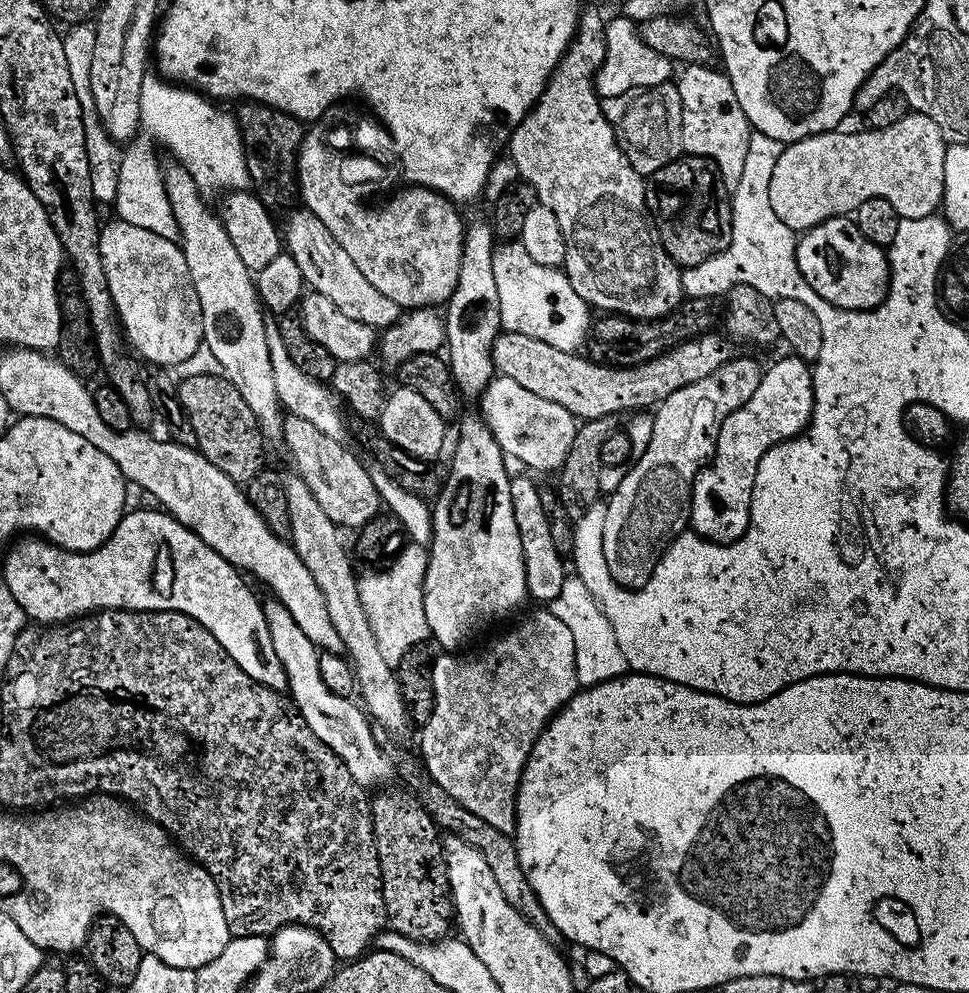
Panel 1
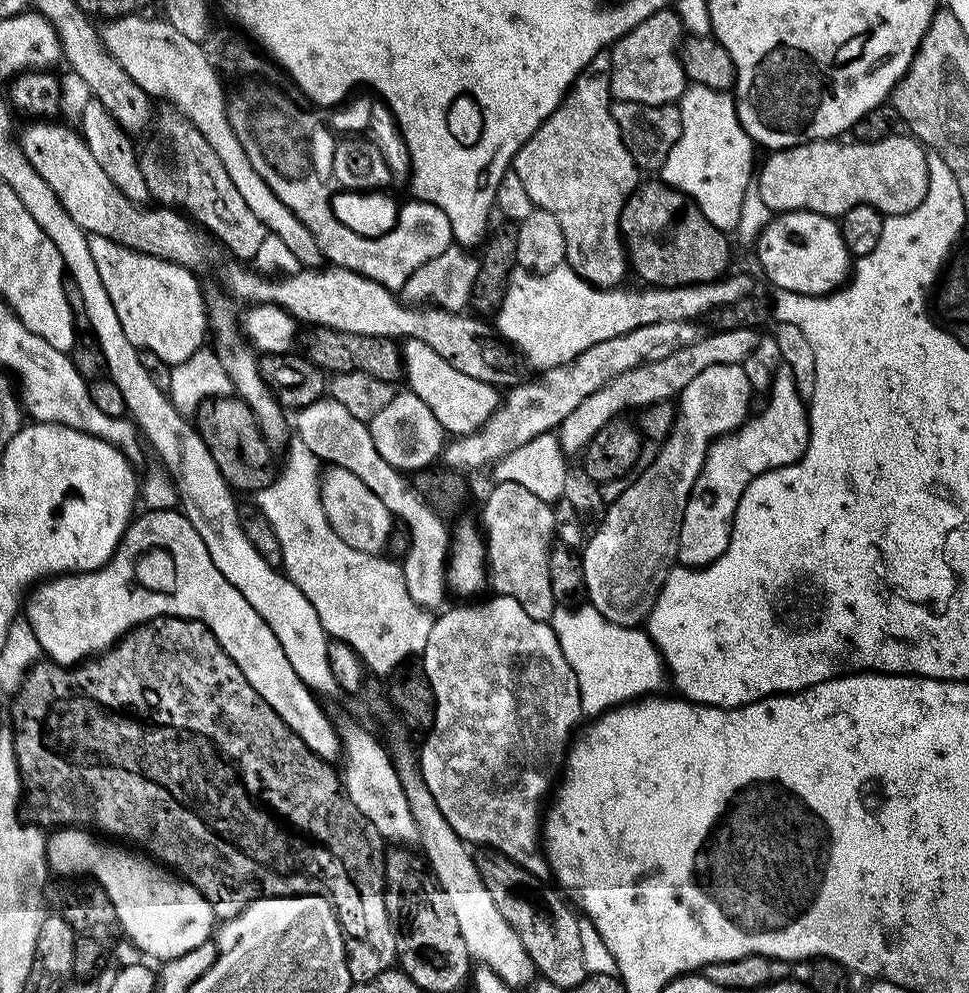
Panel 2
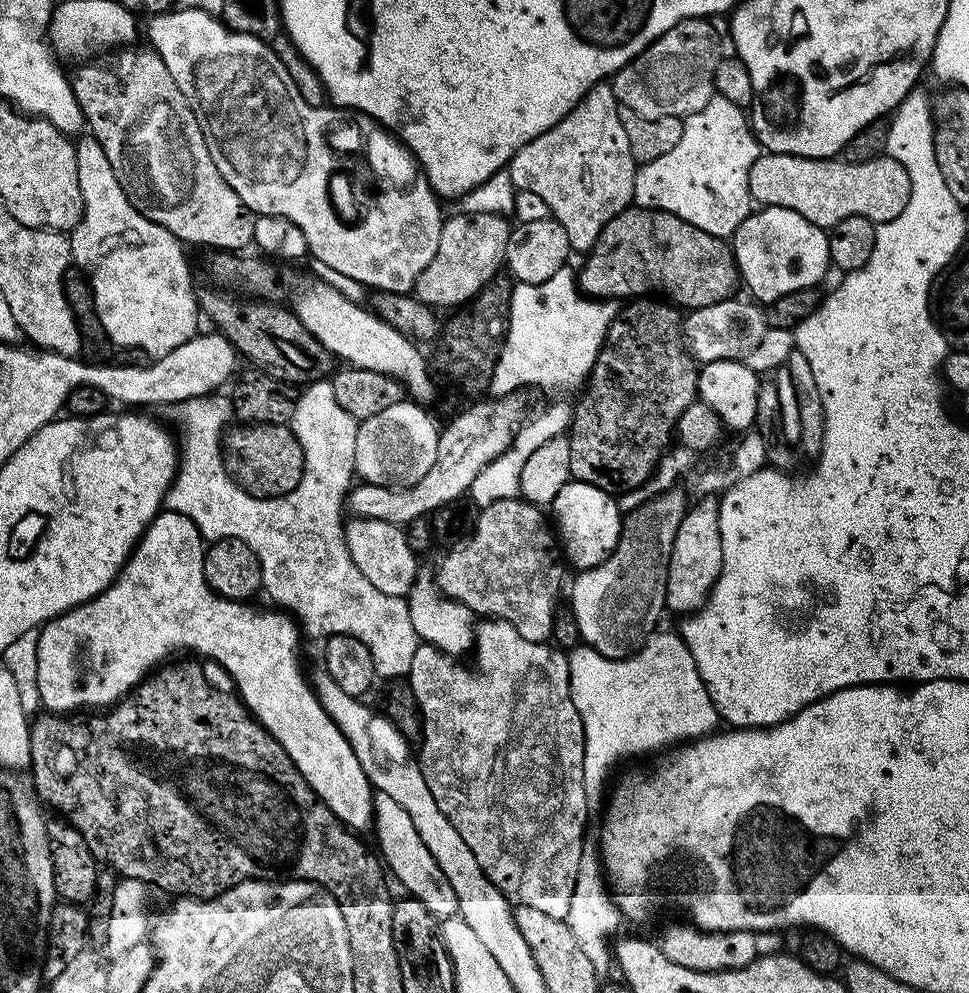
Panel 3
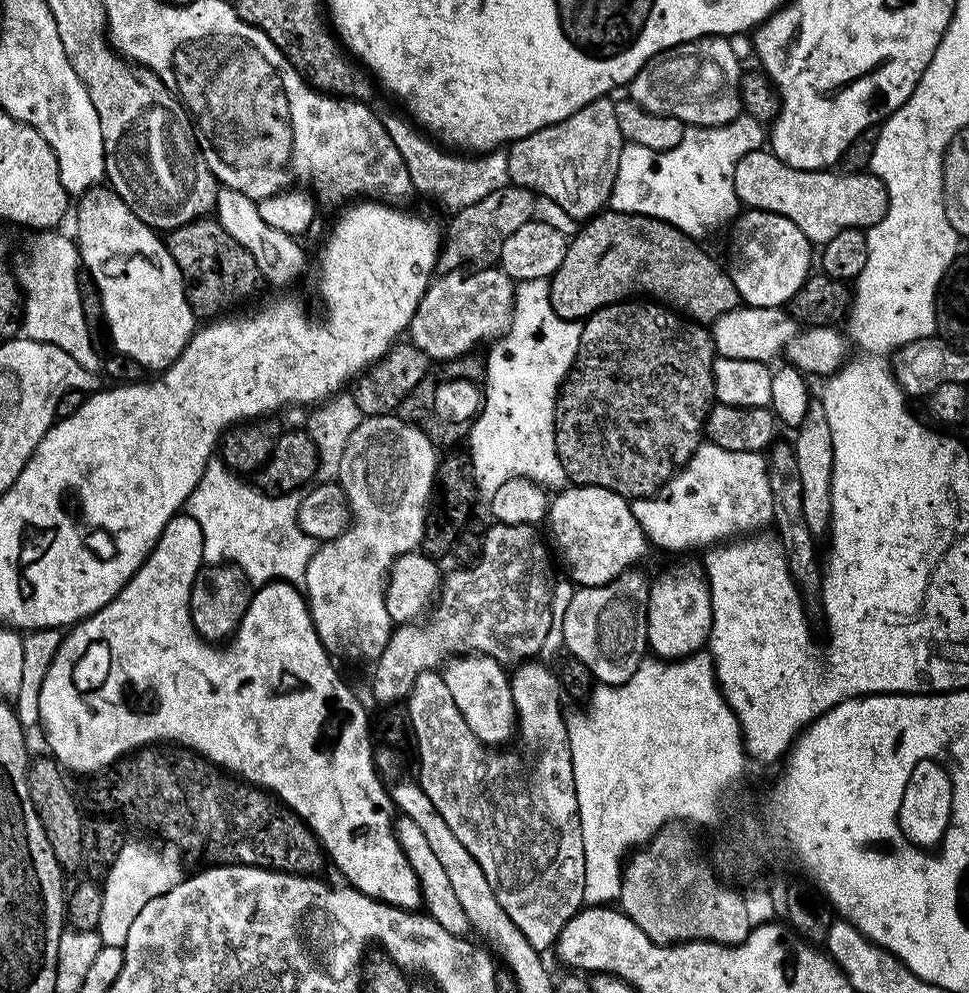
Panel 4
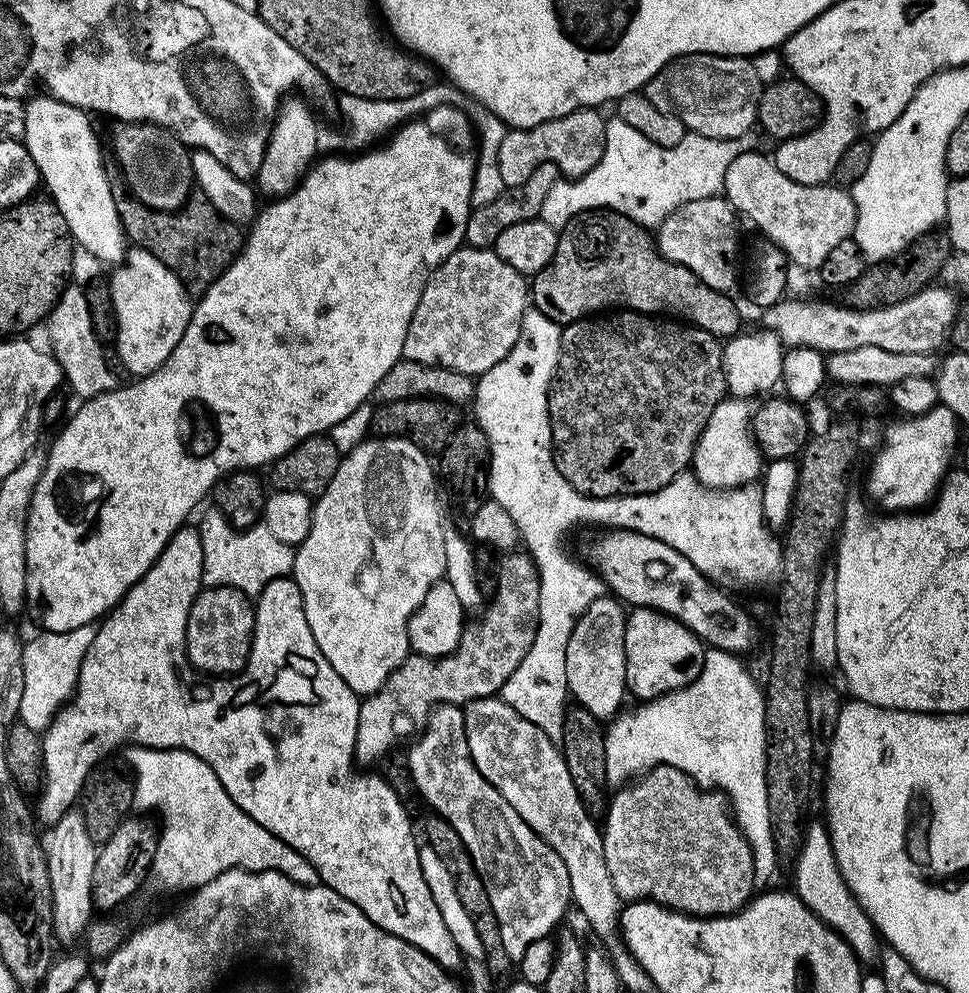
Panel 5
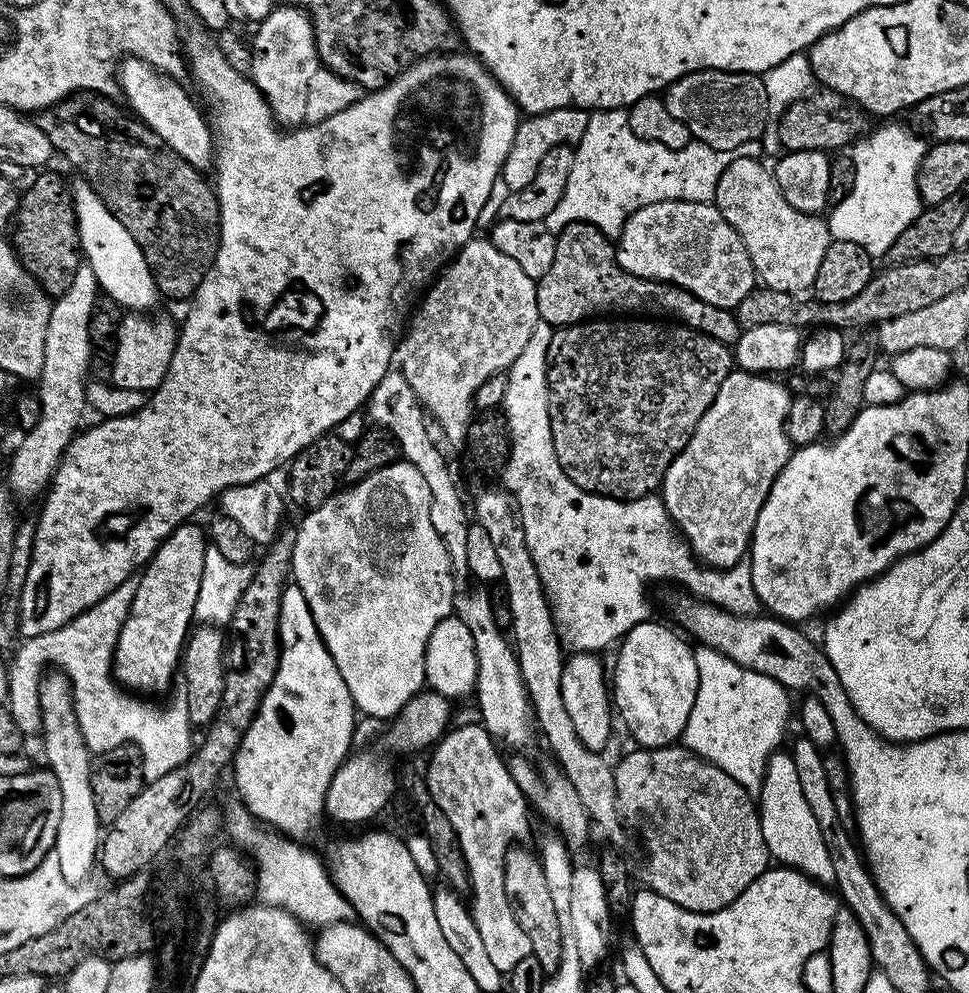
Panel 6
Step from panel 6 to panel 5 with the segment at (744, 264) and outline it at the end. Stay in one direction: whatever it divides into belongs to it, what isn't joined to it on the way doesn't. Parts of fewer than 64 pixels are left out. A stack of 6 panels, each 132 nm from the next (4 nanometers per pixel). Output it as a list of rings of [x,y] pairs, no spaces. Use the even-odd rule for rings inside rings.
[[[723,195],[711,196],[710,198],[698,198],[694,202],[686,202],[674,209],[655,229],[654,239],[656,248],[670,262],[678,266],[686,266],[706,286],[710,286],[719,292],[731,293],[736,284],[736,275],[740,272],[740,228],[736,225],[738,213]]]

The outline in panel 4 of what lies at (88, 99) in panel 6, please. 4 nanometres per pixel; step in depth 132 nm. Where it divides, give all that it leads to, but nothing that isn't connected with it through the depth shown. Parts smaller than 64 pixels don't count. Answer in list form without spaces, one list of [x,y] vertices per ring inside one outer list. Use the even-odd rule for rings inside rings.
[[[212,218],[191,220],[171,229],[166,243],[170,258],[178,266],[184,279],[184,293],[193,314],[201,321],[208,322],[219,317],[222,310],[232,310],[235,304],[248,300],[262,285],[258,262],[246,246],[238,246],[219,222]],[[224,308],[224,309],[220,309]]]

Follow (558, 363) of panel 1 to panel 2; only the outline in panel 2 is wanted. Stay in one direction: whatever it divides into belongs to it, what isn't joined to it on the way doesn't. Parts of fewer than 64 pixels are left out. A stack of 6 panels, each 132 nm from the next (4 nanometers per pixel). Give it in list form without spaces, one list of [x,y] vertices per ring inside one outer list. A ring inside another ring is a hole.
[[[324,266],[319,270],[301,270],[283,278],[269,278],[251,267],[236,267],[240,268],[232,268],[228,272],[227,291],[237,301],[245,300],[245,305],[276,304],[297,321],[305,320],[308,326],[334,328],[338,332],[363,336],[382,336],[385,340],[411,338],[426,342],[426,346],[430,346],[434,354],[442,354],[442,358],[446,358],[454,370],[470,378],[478,378],[478,382],[493,386],[512,386],[517,383],[516,372],[500,349],[501,341],[493,325],[483,324],[484,320],[475,315],[466,316],[463,311],[454,312],[435,306],[404,304],[393,289],[384,288],[349,268]]]

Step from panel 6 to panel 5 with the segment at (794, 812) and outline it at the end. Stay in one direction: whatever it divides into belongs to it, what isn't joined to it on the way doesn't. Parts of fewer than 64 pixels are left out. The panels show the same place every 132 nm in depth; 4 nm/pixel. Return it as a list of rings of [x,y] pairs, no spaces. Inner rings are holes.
[[[809,823],[804,830],[804,838],[798,845],[798,851],[795,853],[794,861],[796,865],[792,868],[792,884],[800,901],[810,909],[815,916],[824,924],[829,924],[831,928],[843,938],[852,947],[852,953],[860,961],[861,965],[868,966],[868,963],[875,961],[882,951],[882,940],[875,928],[872,927],[870,918],[866,914],[866,910],[862,910],[862,906],[854,898],[854,894],[850,890],[850,886],[846,886],[846,882],[842,878],[842,870],[838,870],[838,862],[832,853],[832,843],[828,837],[828,829],[823,823]]]

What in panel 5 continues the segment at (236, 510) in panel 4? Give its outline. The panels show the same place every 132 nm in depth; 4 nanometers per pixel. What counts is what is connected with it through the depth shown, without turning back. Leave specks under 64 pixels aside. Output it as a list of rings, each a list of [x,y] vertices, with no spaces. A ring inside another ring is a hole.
[[[209,510],[198,523],[198,531],[204,555],[203,583],[208,588],[220,585],[234,587],[249,598],[256,598],[270,581],[287,577],[292,571],[292,563],[296,561],[293,545],[278,542],[263,522],[250,528],[233,528],[223,514]]]

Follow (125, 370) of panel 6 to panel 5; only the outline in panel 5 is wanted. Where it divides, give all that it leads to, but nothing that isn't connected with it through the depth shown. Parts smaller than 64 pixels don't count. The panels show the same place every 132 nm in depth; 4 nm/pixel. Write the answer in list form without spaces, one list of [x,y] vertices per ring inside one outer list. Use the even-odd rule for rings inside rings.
[[[133,247],[113,272],[116,273],[110,276],[110,287],[116,311],[114,347],[133,377],[149,376],[164,365],[174,346],[182,342],[192,317],[193,297],[154,254],[138,247]]]

